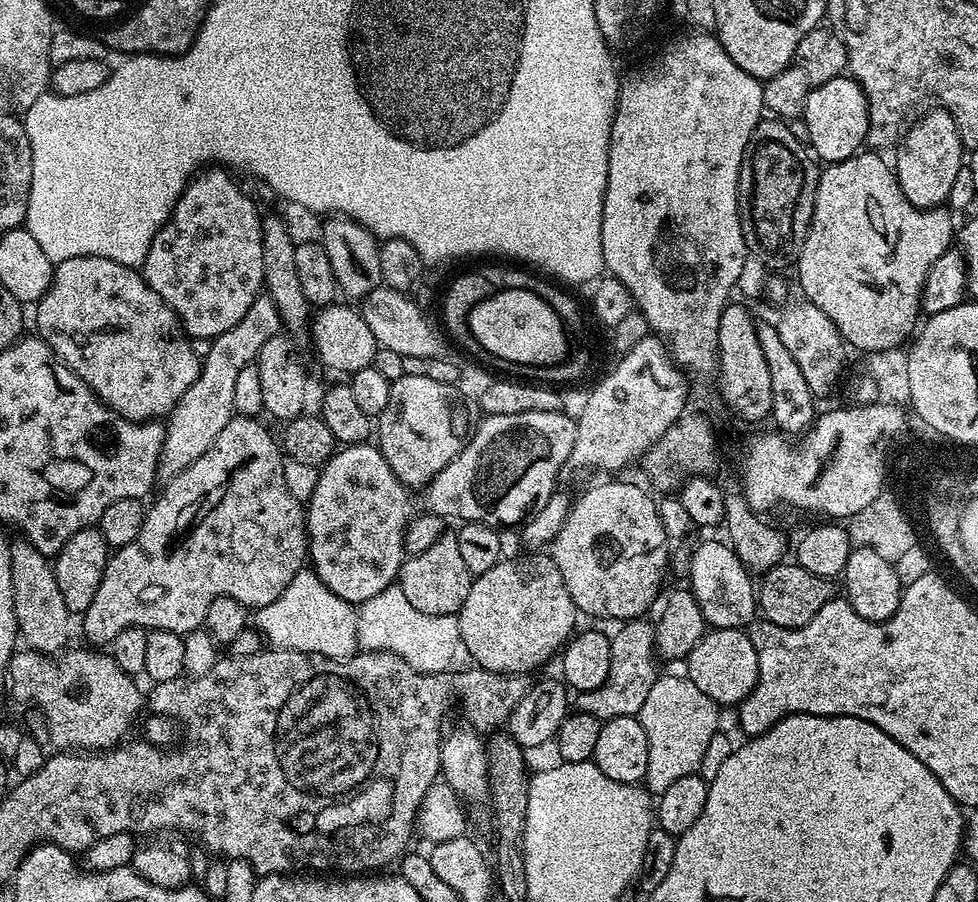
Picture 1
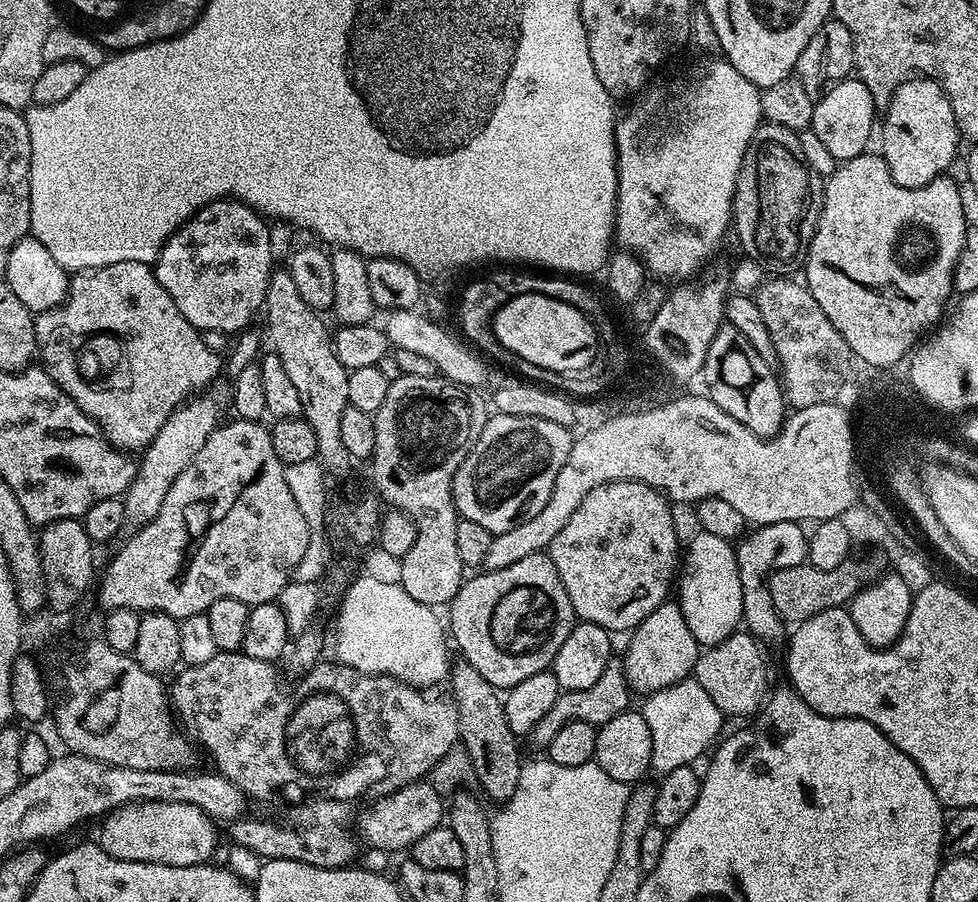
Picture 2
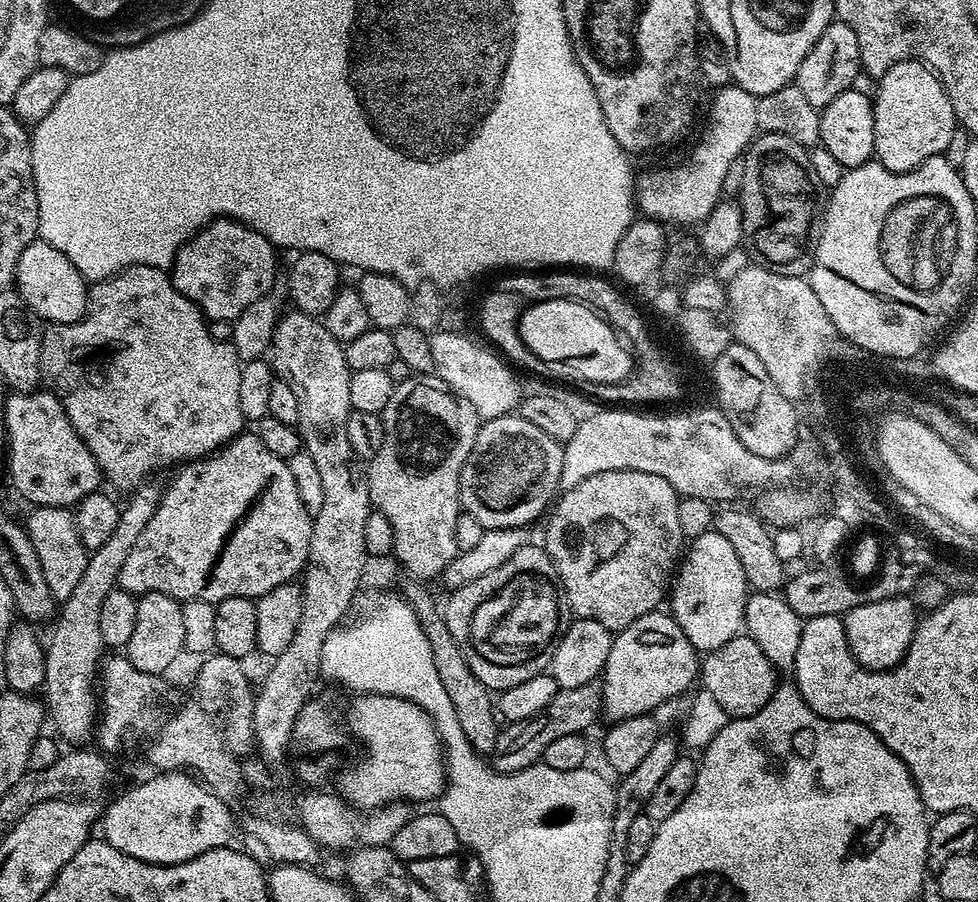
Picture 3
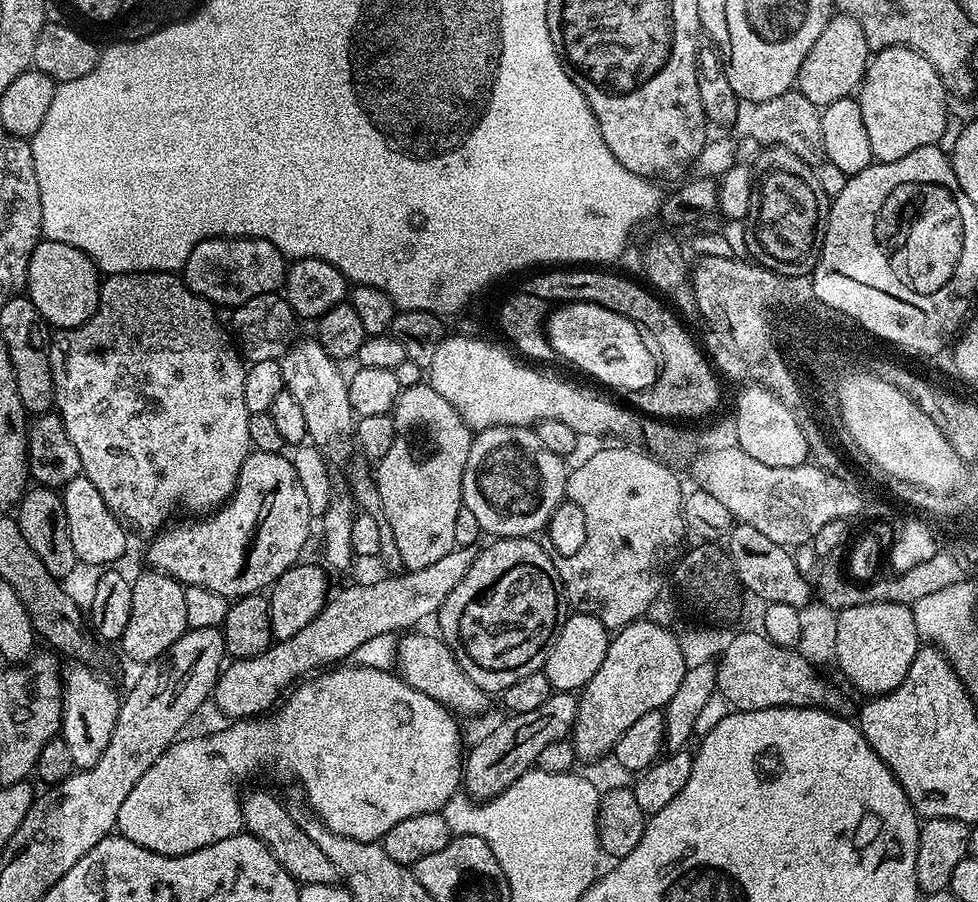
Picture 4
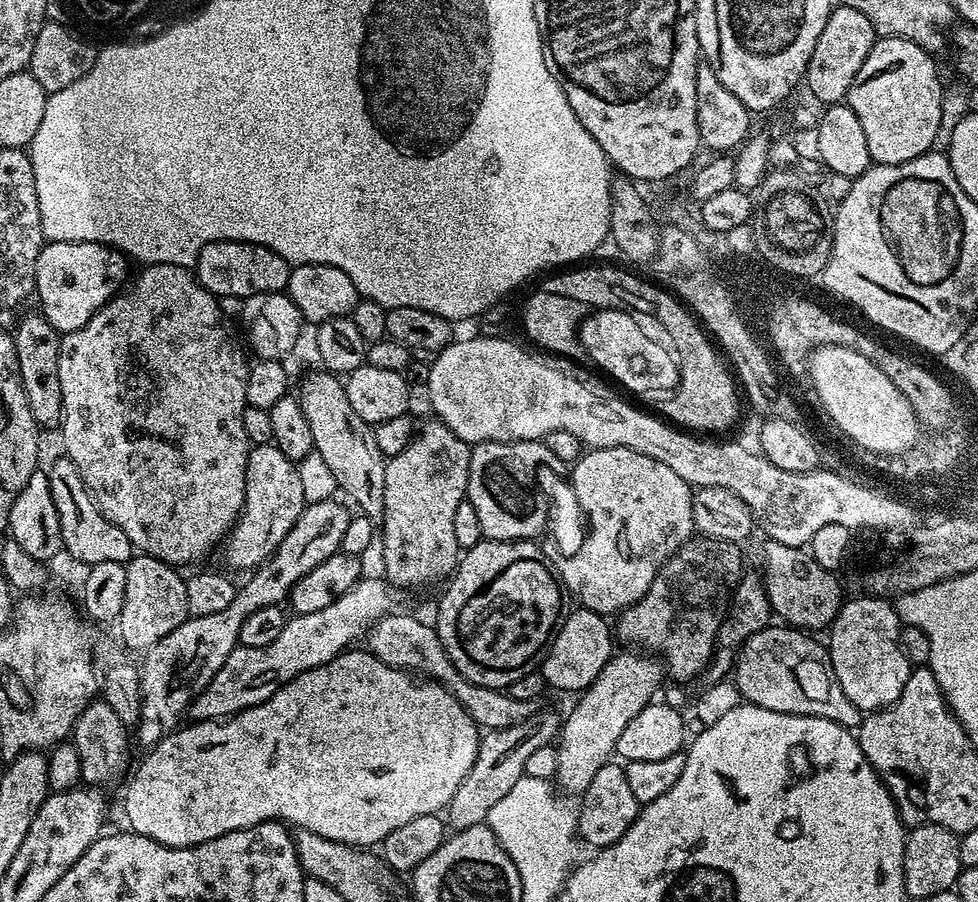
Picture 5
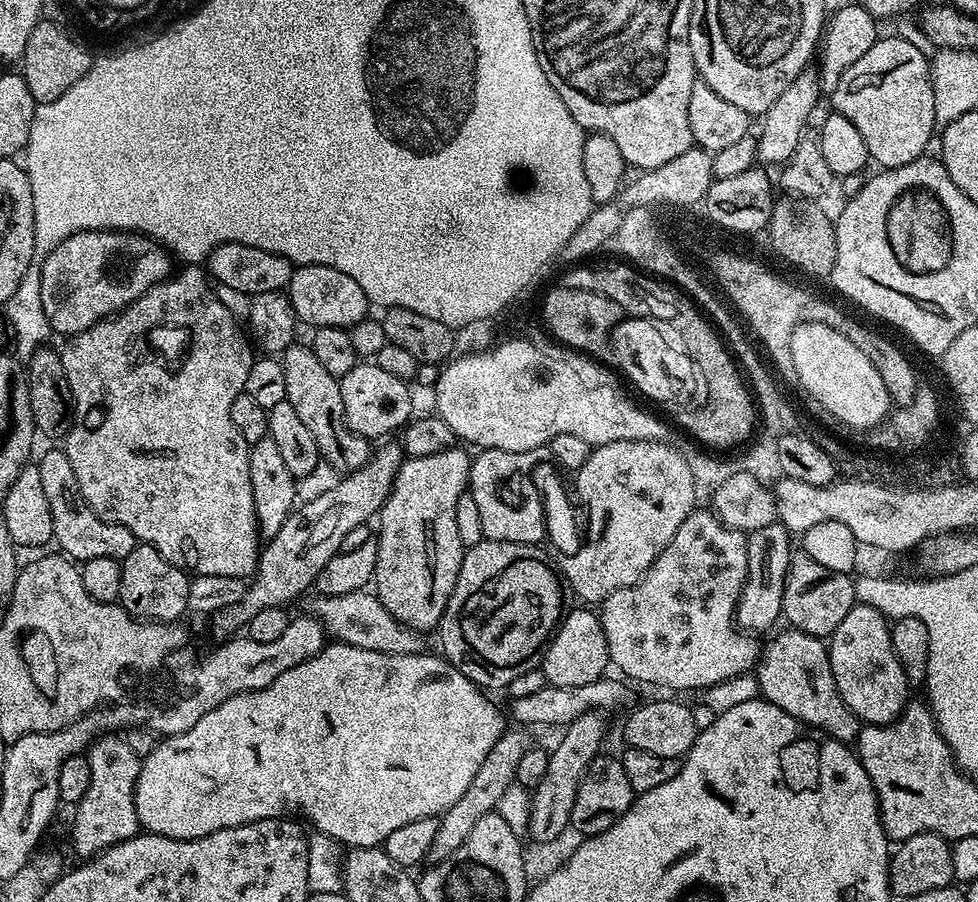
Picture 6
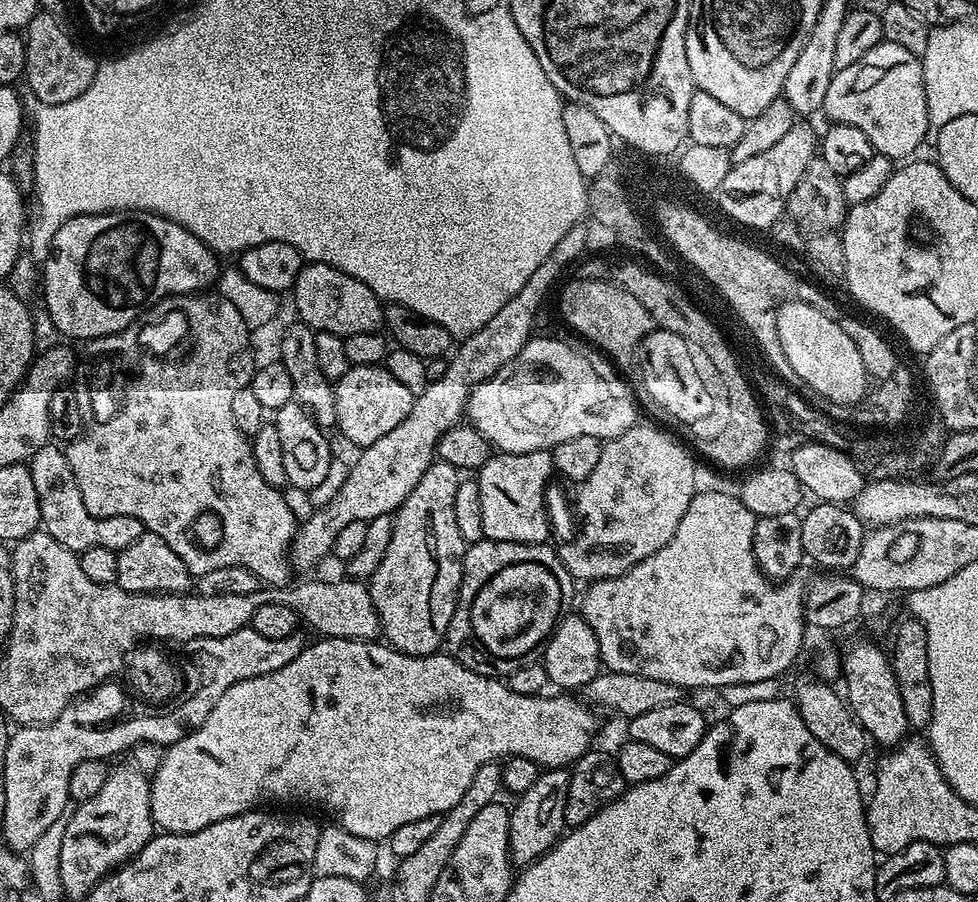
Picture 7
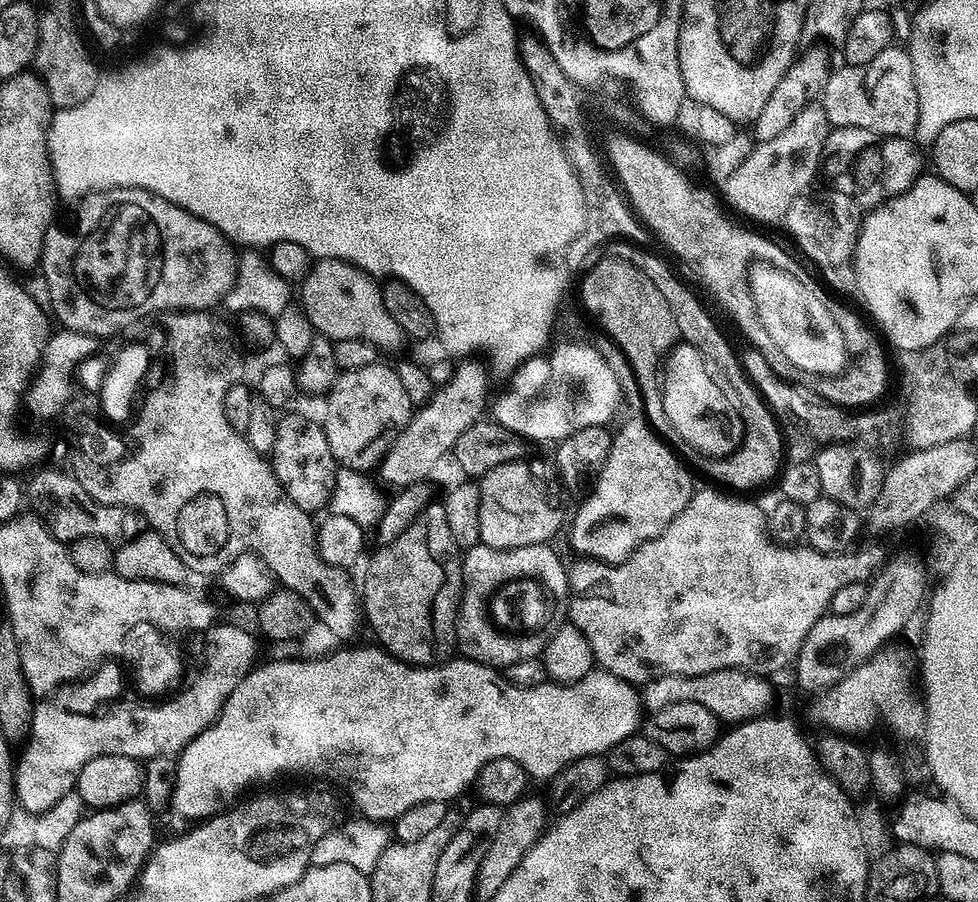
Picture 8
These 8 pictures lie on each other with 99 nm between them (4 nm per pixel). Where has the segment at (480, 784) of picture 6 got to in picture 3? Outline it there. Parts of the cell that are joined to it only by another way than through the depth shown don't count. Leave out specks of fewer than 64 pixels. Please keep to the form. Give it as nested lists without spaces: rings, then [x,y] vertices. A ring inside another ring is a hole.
[[[599,679],[586,682],[586,686],[559,689],[550,706],[546,706],[546,710],[542,710],[539,716],[529,720],[518,720],[499,729],[496,748],[490,753],[491,767],[501,774],[521,772],[523,768],[537,763],[543,757],[546,746],[562,738],[562,734],[587,733],[587,728],[596,719],[601,719],[603,707],[602,683]]]

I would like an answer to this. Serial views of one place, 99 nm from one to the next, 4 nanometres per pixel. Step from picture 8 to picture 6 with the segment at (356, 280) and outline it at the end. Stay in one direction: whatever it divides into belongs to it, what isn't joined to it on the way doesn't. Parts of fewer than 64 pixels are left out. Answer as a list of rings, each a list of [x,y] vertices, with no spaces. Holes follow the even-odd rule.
[[[301,264],[295,269],[286,289],[286,295],[301,325],[312,324],[313,329],[334,326],[350,329],[369,315],[370,305],[366,294],[349,278],[330,266]]]

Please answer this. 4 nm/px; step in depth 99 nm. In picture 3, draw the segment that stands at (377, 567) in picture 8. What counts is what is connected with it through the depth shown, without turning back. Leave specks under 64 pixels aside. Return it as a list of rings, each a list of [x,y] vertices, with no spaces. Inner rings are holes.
[[[414,374],[406,382],[395,385],[382,413],[384,421],[384,441],[382,450],[367,465],[368,485],[372,507],[386,514],[390,530],[394,530],[394,556],[409,576],[423,582],[443,577],[446,566],[457,554],[454,542],[454,522],[458,522],[462,511],[460,503],[460,475],[470,450],[478,438],[482,418],[445,380],[435,374]]]

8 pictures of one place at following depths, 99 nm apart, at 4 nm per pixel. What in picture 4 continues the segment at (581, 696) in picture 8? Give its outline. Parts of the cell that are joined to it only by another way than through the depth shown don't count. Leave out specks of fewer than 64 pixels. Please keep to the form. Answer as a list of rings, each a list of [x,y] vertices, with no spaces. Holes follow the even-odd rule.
[[[336,666],[331,670],[324,670],[303,682],[297,683],[287,693],[287,696],[289,695],[288,701],[286,701],[286,696],[283,703],[271,714],[237,719],[235,722],[229,723],[232,724],[229,728],[220,728],[217,732],[210,733],[209,736],[192,736],[189,740],[184,740],[185,738],[177,739],[176,743],[171,744],[164,751],[162,758],[158,758],[158,762],[154,762],[154,766],[150,766],[150,770],[146,770],[146,774],[142,774],[142,778],[138,778],[138,782],[134,782],[134,790],[130,790],[126,802],[122,802],[122,810],[118,810],[116,828],[119,835],[130,838],[130,842],[138,842],[138,846],[146,846],[146,850],[154,850],[158,854],[166,854],[167,856],[190,854],[194,850],[202,850],[202,846],[222,842],[222,838],[237,836],[244,828],[244,815],[240,805],[242,799],[242,791],[240,792],[239,788],[240,780],[246,779],[251,772],[256,772],[259,768],[273,768],[278,775],[289,776],[290,779],[297,780],[304,787],[305,798],[303,797],[303,799],[316,819],[322,821],[330,830],[334,830],[334,834],[342,834],[346,838],[380,842],[383,841],[384,835],[390,830],[390,826],[398,826],[398,822],[406,822],[406,818],[414,818],[418,814],[440,812],[446,801],[457,795],[462,784],[466,744],[460,741],[460,728],[456,725],[457,717],[443,704],[434,702],[434,698],[414,690],[404,680],[400,679],[399,675],[393,674],[391,671],[359,666],[344,667],[348,666]]]

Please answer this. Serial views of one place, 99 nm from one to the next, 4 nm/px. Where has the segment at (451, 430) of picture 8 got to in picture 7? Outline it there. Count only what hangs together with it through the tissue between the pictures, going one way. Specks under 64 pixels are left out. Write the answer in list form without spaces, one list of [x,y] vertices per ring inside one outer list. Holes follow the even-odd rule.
[[[582,222],[568,230],[543,260],[542,265],[530,274],[518,294],[502,306],[486,325],[459,343],[448,360],[446,374],[442,374],[442,378],[437,380],[430,380],[422,391],[415,393],[410,414],[406,414],[406,418],[402,418],[402,422],[398,422],[398,426],[394,426],[390,434],[382,434],[378,442],[359,449],[360,457],[354,462],[351,461],[342,490],[325,508],[313,511],[312,517],[297,527],[290,549],[290,564],[297,573],[311,573],[308,571],[324,555],[327,557],[331,553],[334,538],[338,538],[339,532],[350,522],[367,522],[379,516],[392,516],[396,509],[402,506],[402,502],[406,502],[410,490],[418,486],[422,474],[426,474],[426,470],[433,464],[442,434],[446,434],[446,430],[465,419],[472,391],[482,382],[491,380],[494,374],[498,374],[498,370],[502,370],[506,362],[512,361],[528,339],[531,339],[532,320],[536,310],[545,305],[546,296],[564,270],[578,259],[583,251],[587,251],[588,233],[589,227]]]

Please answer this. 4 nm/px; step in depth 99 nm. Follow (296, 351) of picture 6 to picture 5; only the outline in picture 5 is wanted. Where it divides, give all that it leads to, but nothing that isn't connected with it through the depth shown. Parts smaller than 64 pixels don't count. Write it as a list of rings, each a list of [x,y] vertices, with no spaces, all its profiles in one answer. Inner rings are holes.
[[[326,370],[310,375],[302,384],[300,392],[298,391],[298,399],[302,406],[303,414],[306,415],[306,422],[310,425],[310,434],[314,437],[313,449],[321,454],[325,459],[325,463],[334,475],[334,480],[339,488],[350,498],[351,503],[359,507],[357,508],[363,515],[371,518],[375,524],[383,523],[385,514],[385,466],[387,459],[384,457],[378,447],[375,429],[362,422],[362,418],[355,413],[350,400],[346,396],[343,381],[333,373]]]

